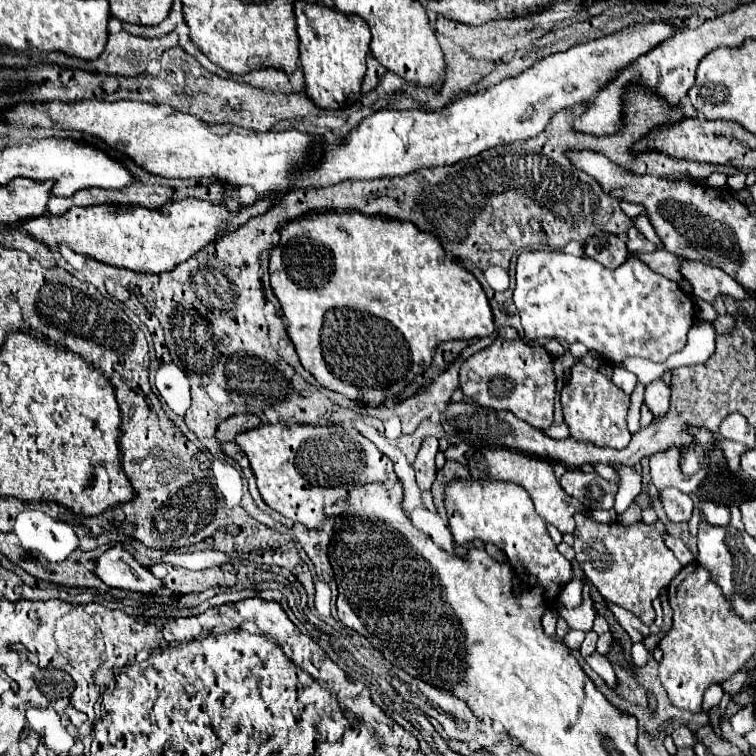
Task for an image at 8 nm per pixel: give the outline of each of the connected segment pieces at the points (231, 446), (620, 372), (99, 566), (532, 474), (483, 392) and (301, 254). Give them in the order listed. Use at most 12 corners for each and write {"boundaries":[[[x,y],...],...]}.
{"boundaries":[[[235,442],[221,444],[223,454],[231,456],[243,470],[249,468],[247,456]],[[613,370],[613,382],[623,392],[633,392],[637,378],[623,370]],[[123,546],[95,560],[107,586],[151,594],[163,584]],[[449,446],[473,478],[515,482],[561,534],[589,506],[567,496],[549,460]],[[501,328],[459,388],[535,428],[553,422],[553,360]],[[363,212],[285,222],[287,336],[379,406],[441,342],[493,334],[435,236]]]}

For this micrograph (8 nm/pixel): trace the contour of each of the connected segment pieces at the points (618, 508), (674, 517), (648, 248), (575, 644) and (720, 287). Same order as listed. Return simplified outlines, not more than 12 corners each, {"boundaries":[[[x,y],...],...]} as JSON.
{"boundaries":[[[615,466],[615,512],[623,514],[641,492],[635,466]],[[677,488],[659,490],[671,522],[690,520],[694,503]],[[635,226],[627,230],[629,252],[653,252],[649,242]],[[569,630],[565,642],[571,650],[581,646],[585,632]],[[683,260],[679,272],[697,298],[749,298],[721,268]]]}

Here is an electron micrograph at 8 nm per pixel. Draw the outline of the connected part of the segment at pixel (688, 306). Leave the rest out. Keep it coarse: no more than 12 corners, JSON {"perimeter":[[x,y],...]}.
{"perimeter":[[523,252],[527,340],[605,360],[683,350],[693,300],[629,256]]}

